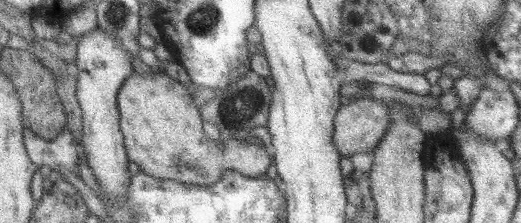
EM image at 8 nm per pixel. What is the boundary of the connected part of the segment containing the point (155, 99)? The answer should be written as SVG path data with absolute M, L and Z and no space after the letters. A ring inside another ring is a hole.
M156 70L154 76L135 73L122 88L120 101L121 124L131 160L139 165L141 171L153 177L180 181L188 186L207 187L224 180L228 172L238 171L254 178L267 176L266 173L274 165L274 155L268 153L266 146L260 146L260 143L252 144L238 138L225 142L210 139L204 131L204 117L195 97L190 94L186 84L180 83L175 77L160 74Z

